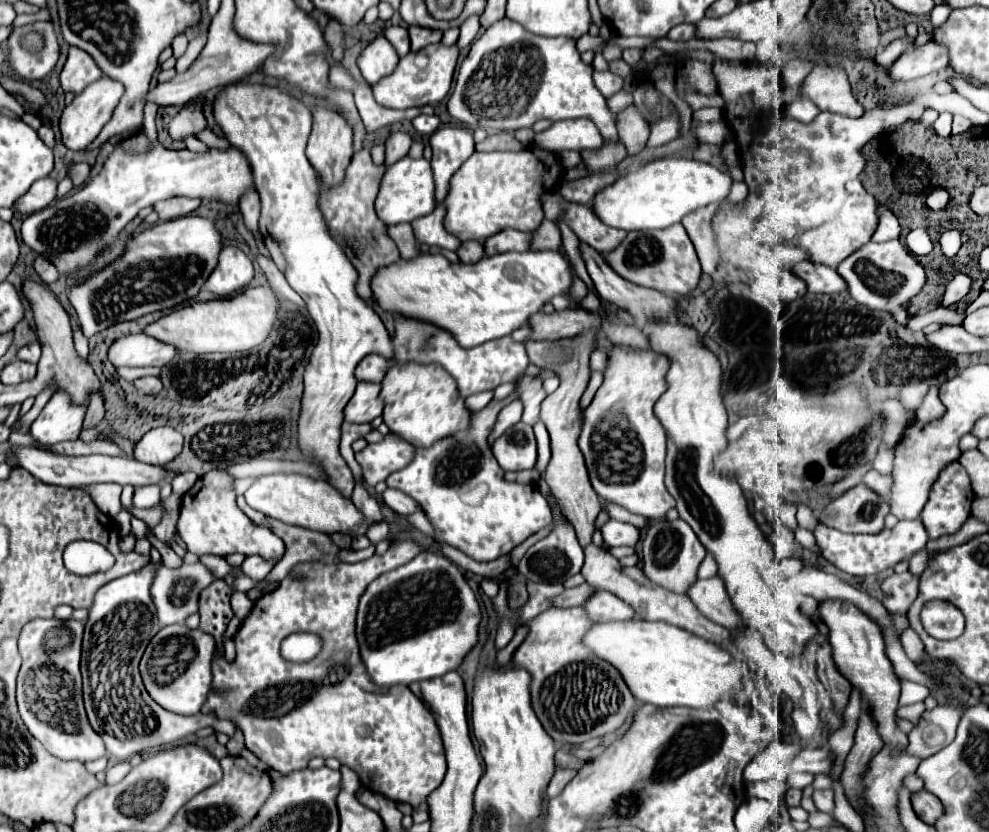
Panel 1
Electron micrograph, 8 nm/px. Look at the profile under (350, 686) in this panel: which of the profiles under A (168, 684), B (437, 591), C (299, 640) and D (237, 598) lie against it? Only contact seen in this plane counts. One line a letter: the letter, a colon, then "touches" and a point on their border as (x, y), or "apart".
A: touches (211, 684)
B: touches (355, 628)
C: touches (296, 633)
D: touches (249, 612)

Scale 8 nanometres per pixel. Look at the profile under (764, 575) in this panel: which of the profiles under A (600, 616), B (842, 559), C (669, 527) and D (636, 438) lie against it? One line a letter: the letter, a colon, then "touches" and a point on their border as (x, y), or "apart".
A: apart
B: apart
C: touches (694, 533)
D: touches (662, 424)

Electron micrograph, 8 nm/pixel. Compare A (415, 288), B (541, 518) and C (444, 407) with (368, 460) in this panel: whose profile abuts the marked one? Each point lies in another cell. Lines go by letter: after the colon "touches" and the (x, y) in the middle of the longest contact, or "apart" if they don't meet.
A: apart
B: touches (401, 466)
C: touches (403, 439)

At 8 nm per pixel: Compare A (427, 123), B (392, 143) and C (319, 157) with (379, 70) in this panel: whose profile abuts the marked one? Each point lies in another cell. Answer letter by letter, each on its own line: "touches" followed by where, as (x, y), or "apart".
A: apart
B: apart
C: apart

